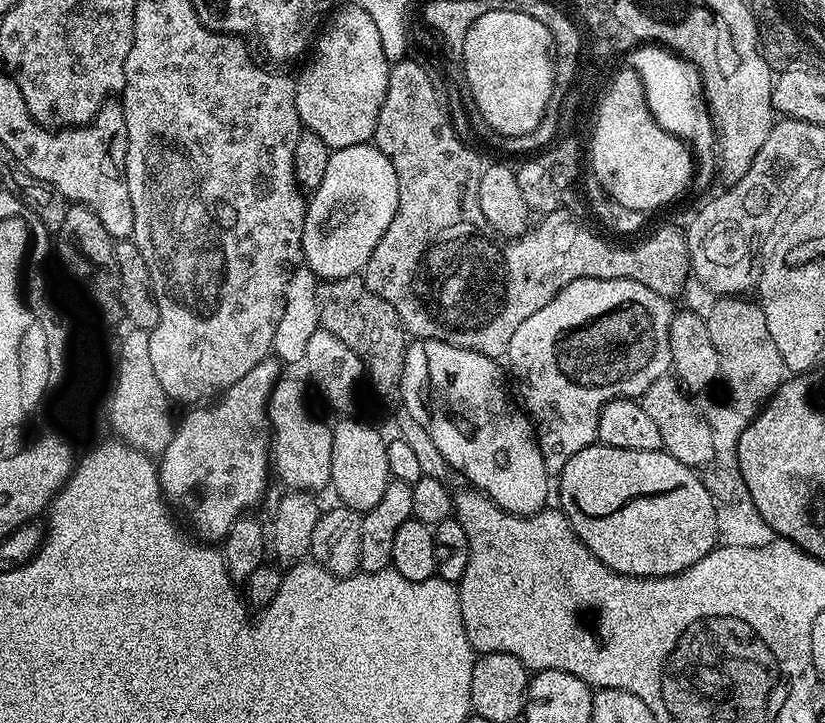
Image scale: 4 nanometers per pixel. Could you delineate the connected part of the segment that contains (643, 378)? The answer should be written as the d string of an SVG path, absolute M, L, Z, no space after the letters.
M583 276L580 280L570 282L550 302L546 302L546 306L542 306L542 310L538 310L538 314L530 314L530 318L526 318L526 322L522 322L522 326L518 326L518 330L514 330L514 338L510 338L510 346L506 353L506 361L508 360L509 364L507 367L510 372L510 367L512 367L512 372L516 375L517 382L520 383L520 392L524 395L525 405L523 404L523 407L534 425L534 435L540 444L542 462L546 462L548 473L559 474L566 466L566 462L570 462L570 458L574 458L574 454L578 454L578 450L586 450L586 446L597 443L600 411L611 400L637 399L643 396L646 390L650 390L650 386L654 386L654 382L658 382L658 378L669 375L672 368L672 325L674 323L672 304L673 301L669 297L642 286L642 282Z

